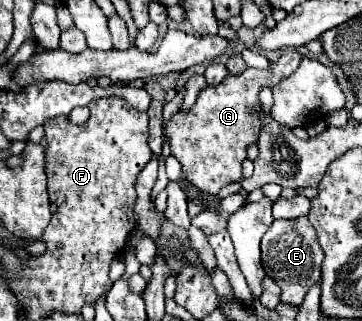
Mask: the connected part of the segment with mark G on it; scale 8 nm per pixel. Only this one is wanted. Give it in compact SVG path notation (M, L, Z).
M293 49L283 53L279 61L273 63L269 69L247 67L243 73L229 75L227 79L223 79L223 83L215 87L205 87L199 93L195 107L187 115L173 115L173 119L165 125L171 153L179 159L187 179L195 187L217 195L221 187L233 181L243 181L241 165L247 159L247 147L257 143L261 135L261 117L257 115L259 91L265 87L273 89L275 85L279 85L299 67L299 61L301 53Z

